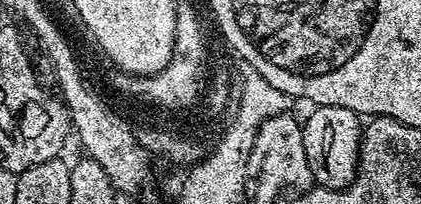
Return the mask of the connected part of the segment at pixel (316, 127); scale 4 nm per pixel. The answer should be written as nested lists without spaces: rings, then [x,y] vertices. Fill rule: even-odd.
[[[317,105],[312,110],[313,112],[303,119],[301,132],[303,133],[303,153],[307,153],[307,165],[313,174],[314,184],[318,187],[346,187],[357,175],[357,164],[361,158],[362,120],[351,109],[343,109],[342,107]]]

